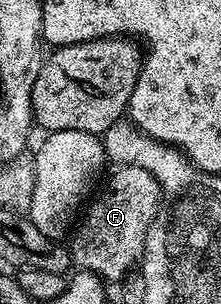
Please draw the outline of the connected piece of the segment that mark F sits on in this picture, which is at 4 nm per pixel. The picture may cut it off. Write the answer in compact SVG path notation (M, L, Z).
M118 165L116 169L105 191L88 203L84 211L85 219L83 214L72 231L73 242L68 243L73 266L90 270L109 284L120 283L127 275L134 273L145 253L147 232L163 210L163 191L151 171L123 165Z

